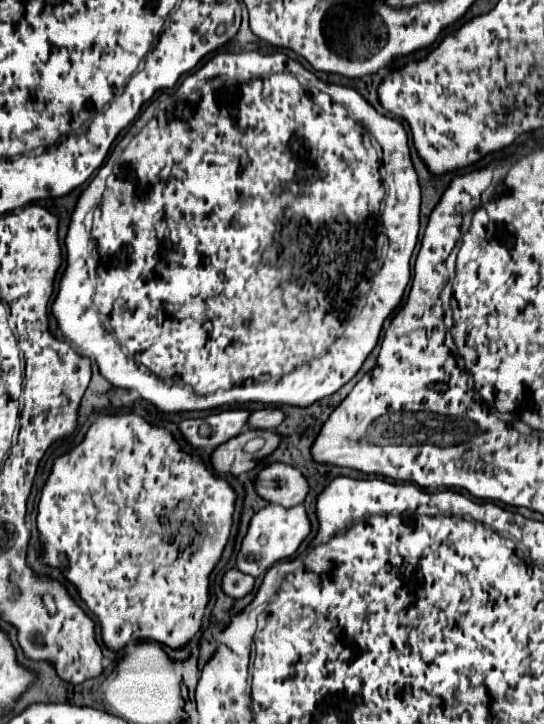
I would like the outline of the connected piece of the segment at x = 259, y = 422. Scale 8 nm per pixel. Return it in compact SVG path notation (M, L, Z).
M263 408L251 414L249 418L249 428L265 428L265 430L275 430L281 426L285 420L285 412L281 408Z

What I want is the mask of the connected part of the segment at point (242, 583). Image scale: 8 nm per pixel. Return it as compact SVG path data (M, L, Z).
M229 570L223 576L223 592L227 596L245 598L253 590L253 586L255 586L255 578L249 574L243 574L239 570Z

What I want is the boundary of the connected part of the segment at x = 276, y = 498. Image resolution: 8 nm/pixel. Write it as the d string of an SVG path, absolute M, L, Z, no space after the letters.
M269 464L259 472L257 490L259 490L259 496L263 496L273 504L297 506L305 502L305 496L309 492L309 482L293 466Z

